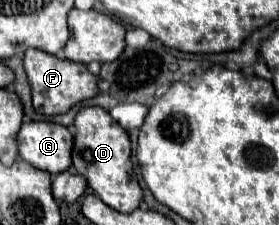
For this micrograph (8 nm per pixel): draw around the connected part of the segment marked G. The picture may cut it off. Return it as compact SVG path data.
M23 122L21 130L17 134L17 144L19 144L19 158L25 160L27 164L47 170L51 176L67 170L71 166L71 148L73 148L73 136L71 132L61 126L61 124L51 124L51 122Z

